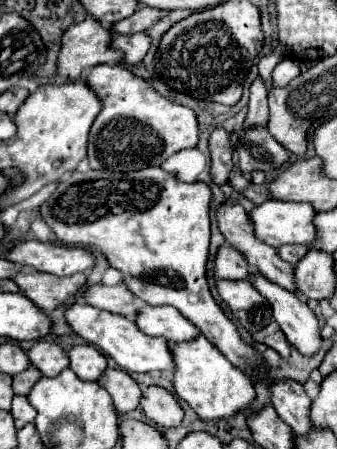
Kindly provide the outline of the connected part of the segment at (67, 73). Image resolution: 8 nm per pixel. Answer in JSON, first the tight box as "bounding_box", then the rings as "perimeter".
{"bounding_box":[55,16,121,82],"perimeter":[[[87,16],[81,24],[69,26],[61,38],[55,76],[65,82],[75,82],[87,68],[103,62],[121,62],[121,52],[111,50],[109,40],[109,30],[91,16]]]}

